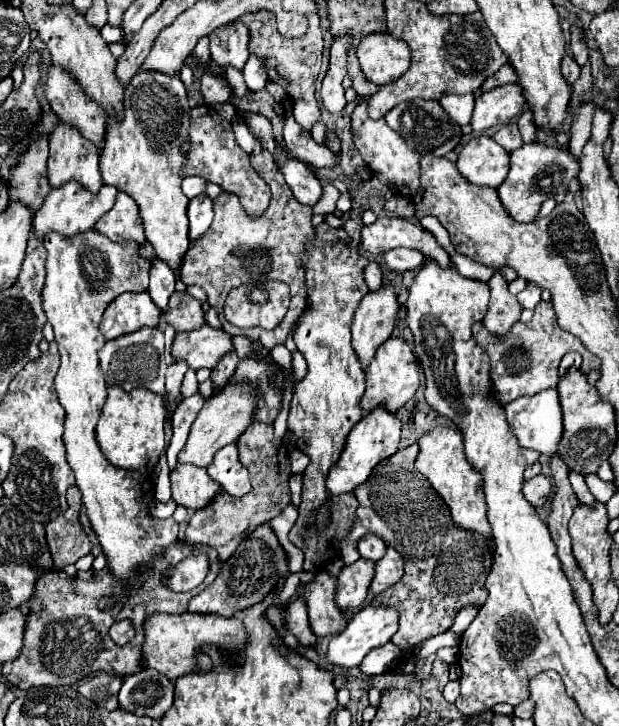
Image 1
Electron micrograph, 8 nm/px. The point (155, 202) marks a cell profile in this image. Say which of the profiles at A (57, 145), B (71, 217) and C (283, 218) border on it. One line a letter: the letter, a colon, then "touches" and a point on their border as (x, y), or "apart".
A: touches (98, 166)
B: touches (112, 186)
C: touches (184, 255)

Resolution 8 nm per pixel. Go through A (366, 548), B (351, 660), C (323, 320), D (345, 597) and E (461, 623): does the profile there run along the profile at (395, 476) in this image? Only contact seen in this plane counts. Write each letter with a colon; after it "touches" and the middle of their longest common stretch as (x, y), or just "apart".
A: touches (368, 533)
B: touches (393, 607)
C: touches (352, 525)
D: touches (353, 562)
E: touches (460, 609)

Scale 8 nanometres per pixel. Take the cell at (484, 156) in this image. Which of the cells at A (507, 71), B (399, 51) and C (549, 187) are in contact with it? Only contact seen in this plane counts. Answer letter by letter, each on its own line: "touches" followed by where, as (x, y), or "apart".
A: apart
B: apart
C: touches (507, 172)

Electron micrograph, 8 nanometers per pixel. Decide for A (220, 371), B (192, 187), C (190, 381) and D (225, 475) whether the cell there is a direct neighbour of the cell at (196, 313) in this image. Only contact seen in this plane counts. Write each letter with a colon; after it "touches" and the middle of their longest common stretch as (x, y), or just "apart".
A: apart
B: apart
C: apart
D: apart

